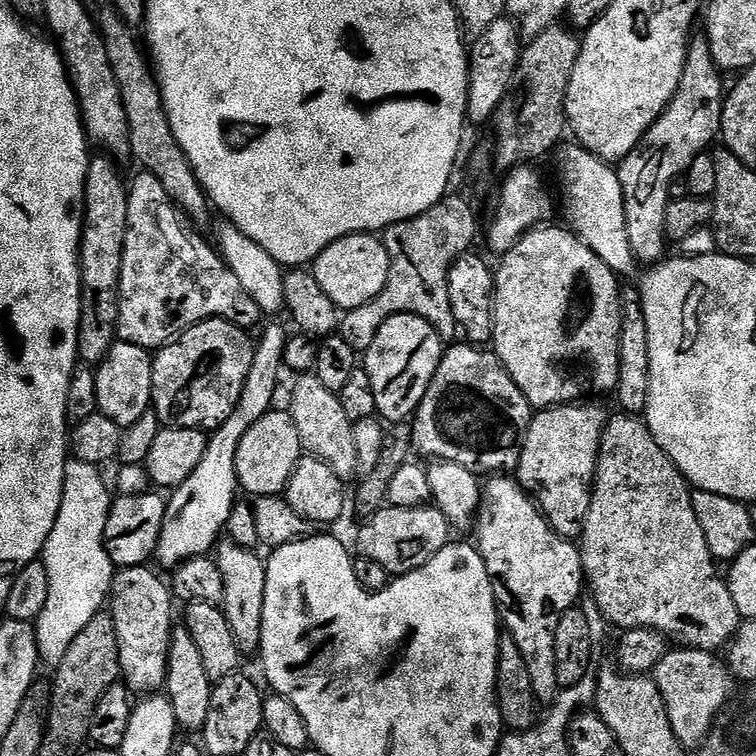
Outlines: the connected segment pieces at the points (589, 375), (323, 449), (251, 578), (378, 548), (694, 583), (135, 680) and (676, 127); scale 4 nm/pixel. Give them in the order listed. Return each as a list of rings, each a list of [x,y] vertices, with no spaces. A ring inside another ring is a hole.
[[[540,226],[531,232],[527,232],[517,244],[510,249],[509,252],[503,253],[504,260],[495,269],[494,275],[496,277],[496,299],[492,306],[492,339],[490,341],[491,347],[494,349],[496,357],[502,362],[502,366],[510,374],[510,378],[514,378],[514,382],[518,386],[518,390],[522,390],[522,394],[526,394],[526,398],[532,403],[533,409],[543,410],[546,408],[557,408],[559,404],[574,404],[583,401],[585,398],[600,398],[596,396],[604,396],[615,393],[618,386],[618,366],[620,365],[620,293],[622,291],[622,284],[619,284],[617,273],[610,270],[610,266],[606,266],[606,262],[602,262],[602,258],[598,258],[598,254],[594,254],[594,250],[590,250],[585,246],[579,238],[576,237],[575,232],[569,230],[567,227],[559,226],[560,228],[548,228],[549,226]]]
[[[300,374],[295,377],[295,380],[296,384],[291,385],[293,406],[290,415],[294,426],[298,426],[301,449],[307,455],[316,456],[322,462],[326,462],[326,466],[330,466],[330,470],[334,470],[334,474],[338,474],[344,481],[351,481],[351,476],[355,477],[357,475],[356,455],[354,454],[354,430],[352,429],[354,421],[346,418],[346,410],[342,410],[339,395],[326,390],[326,386],[322,386],[322,382],[318,382],[318,378],[314,374]]]
[[[224,538],[214,549],[214,559],[218,570],[222,570],[222,590],[226,614],[226,622],[230,622],[230,630],[234,633],[234,642],[238,642],[241,653],[259,653],[262,638],[262,606],[268,603],[266,598],[266,564],[256,557],[257,553],[236,545],[232,539]]]
[[[385,506],[373,516],[363,521],[360,533],[356,536],[355,551],[360,556],[370,558],[382,566],[393,577],[404,576],[418,570],[438,554],[450,542],[450,525],[446,514],[435,506],[423,508],[393,508]]]
[[[616,414],[609,419],[604,427],[600,453],[596,463],[596,480],[592,484],[592,501],[590,502],[590,514],[584,523],[584,533],[580,535],[578,547],[582,566],[584,567],[584,578],[587,591],[592,591],[592,600],[596,608],[612,624],[617,624],[617,629],[627,630],[629,628],[649,628],[655,632],[662,632],[671,638],[677,645],[685,648],[697,648],[703,652],[719,653],[727,649],[736,637],[736,631],[740,628],[742,617],[738,606],[734,606],[734,598],[728,589],[727,579],[716,573],[717,561],[713,559],[710,546],[707,545],[706,535],[695,517],[694,507],[691,505],[693,489],[690,487],[684,475],[674,466],[674,462],[662,450],[662,446],[654,438],[654,434],[648,428],[643,419],[632,414]]]
[[[148,566],[121,568],[112,577],[110,611],[118,634],[120,674],[123,683],[134,694],[156,694],[168,683],[174,597],[165,577],[163,580],[159,571],[151,572],[150,569]]]
[[[693,35],[688,45],[688,57],[682,70],[682,82],[678,82],[678,90],[674,98],[666,106],[666,110],[650,126],[647,134],[641,138],[640,145],[624,160],[619,161],[618,171],[622,182],[622,194],[624,195],[624,221],[626,222],[626,234],[630,242],[630,250],[637,261],[644,266],[652,266],[665,259],[664,222],[666,206],[668,205],[667,190],[672,178],[687,173],[690,162],[698,158],[700,152],[709,147],[708,143],[714,141],[720,135],[720,119],[722,118],[722,106],[726,95],[726,84],[720,81],[722,72],[716,67],[711,57],[710,46],[703,35]]]

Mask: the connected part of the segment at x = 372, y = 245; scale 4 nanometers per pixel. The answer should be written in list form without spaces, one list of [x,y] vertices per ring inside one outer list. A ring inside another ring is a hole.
[[[379,235],[343,236],[318,253],[310,271],[336,309],[349,312],[358,306],[366,306],[366,302],[382,294],[386,278],[390,278],[390,254]]]

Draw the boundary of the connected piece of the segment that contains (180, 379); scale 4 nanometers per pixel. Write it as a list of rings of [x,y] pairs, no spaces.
[[[204,320],[193,328],[181,332],[175,340],[169,340],[152,358],[152,408],[161,425],[169,428],[199,428],[215,430],[230,418],[242,398],[242,386],[250,374],[250,362],[254,362],[254,343],[245,329],[229,320]]]

